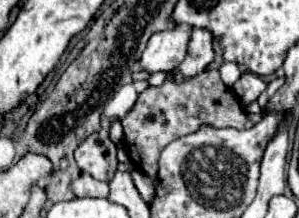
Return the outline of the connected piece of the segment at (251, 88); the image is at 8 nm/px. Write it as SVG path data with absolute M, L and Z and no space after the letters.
M254 73L240 75L240 79L232 85L232 91L240 99L242 107L248 107L250 103L254 103L264 89L266 89L266 83Z

